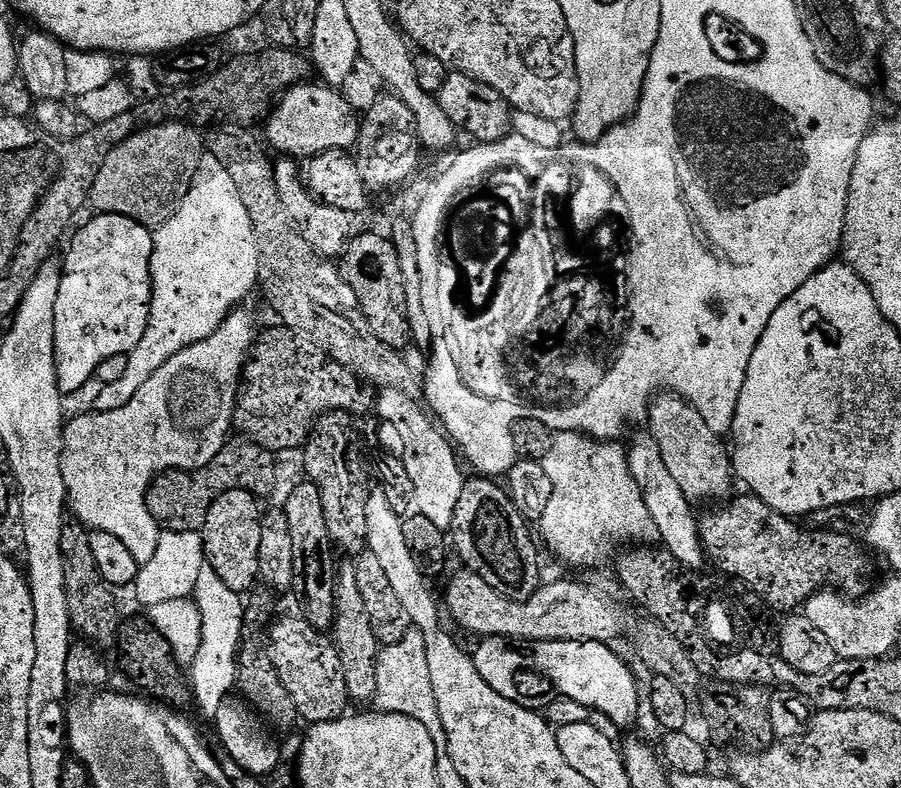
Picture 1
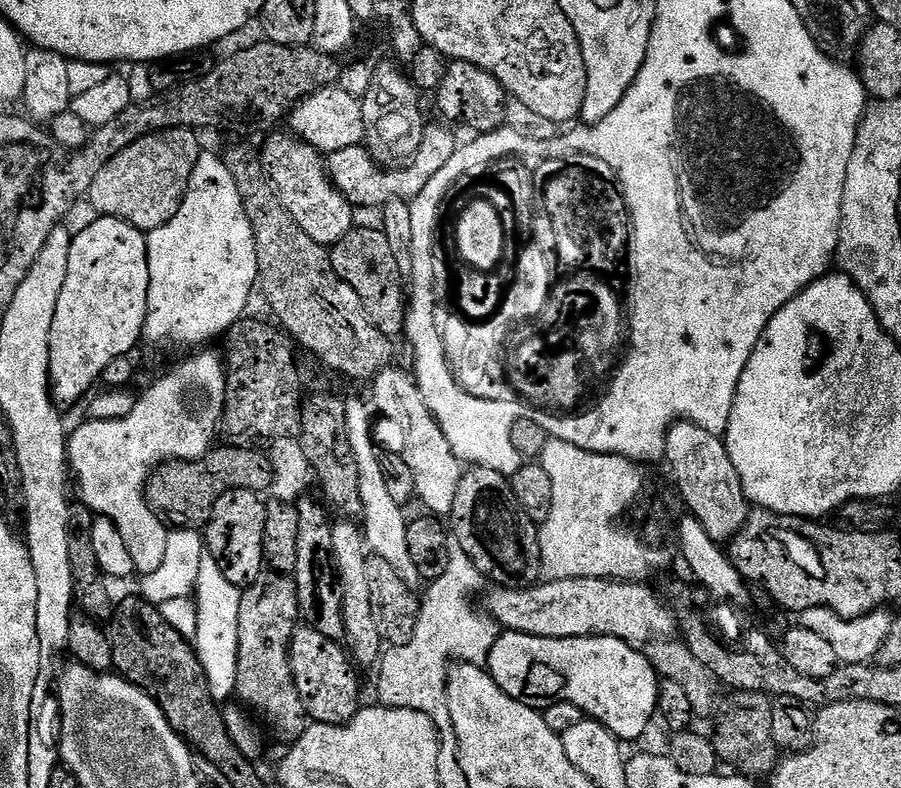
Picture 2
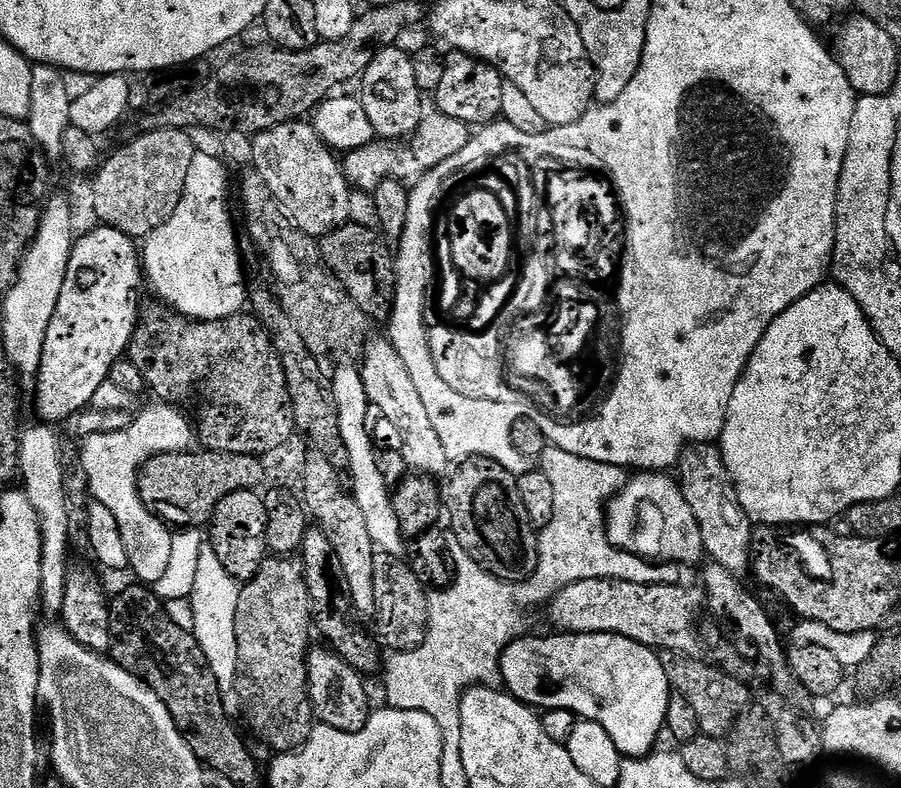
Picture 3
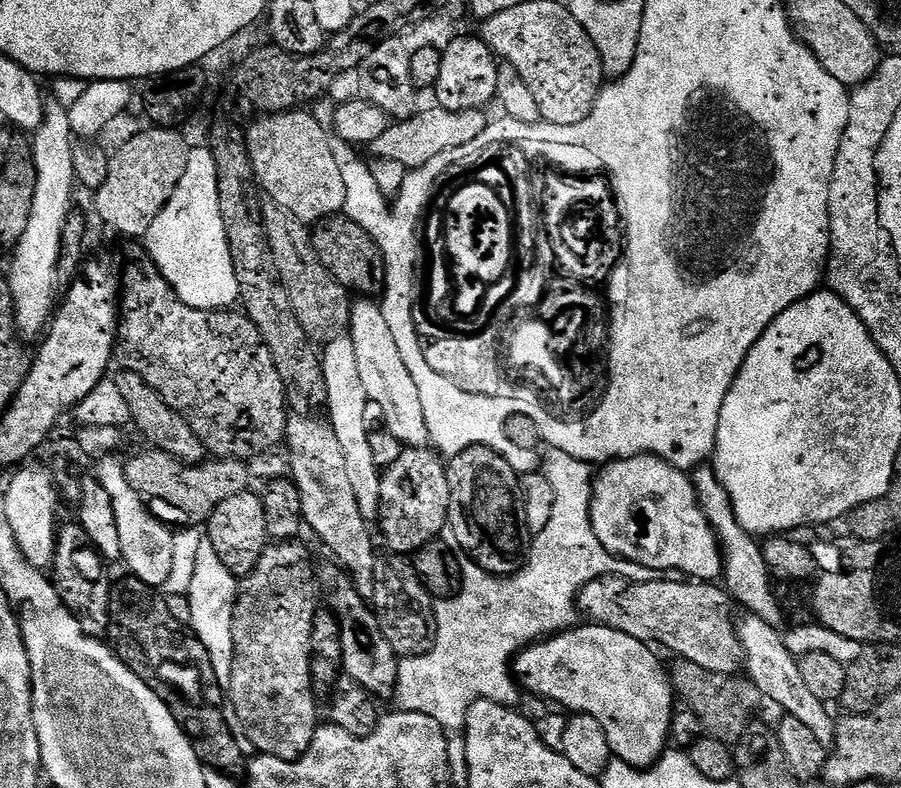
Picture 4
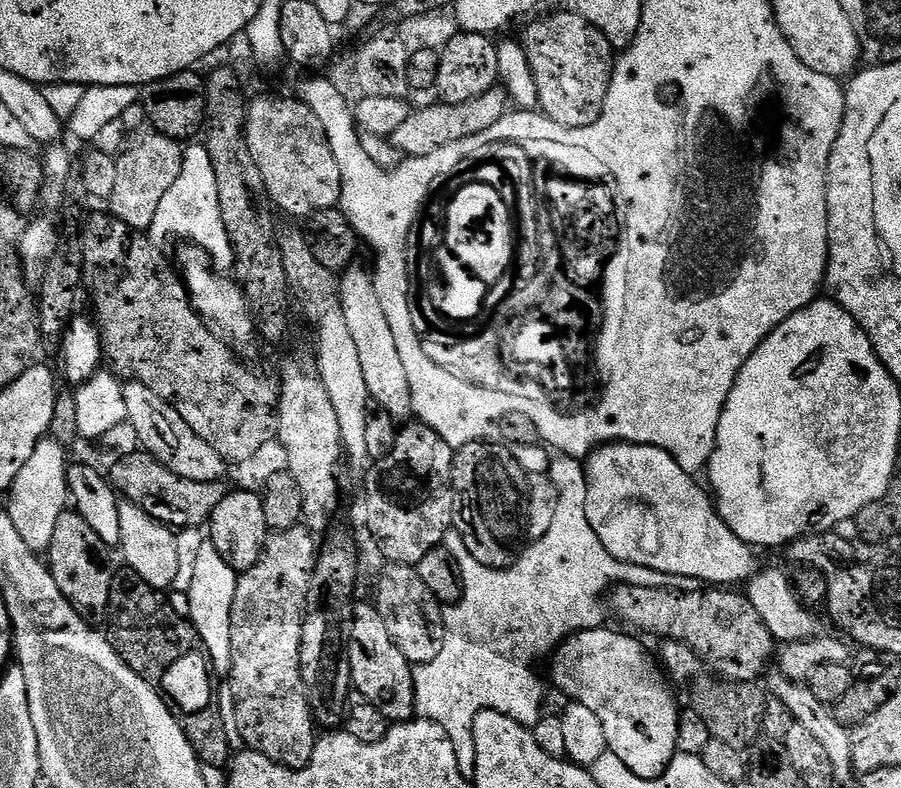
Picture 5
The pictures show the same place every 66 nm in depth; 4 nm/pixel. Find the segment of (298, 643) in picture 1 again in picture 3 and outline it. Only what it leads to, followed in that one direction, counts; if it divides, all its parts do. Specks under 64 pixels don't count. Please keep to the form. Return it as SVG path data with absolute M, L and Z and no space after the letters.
M313 647L307 658L308 696L315 719L321 724L343 732L357 732L366 726L373 714L370 698L361 673L356 672L329 647Z

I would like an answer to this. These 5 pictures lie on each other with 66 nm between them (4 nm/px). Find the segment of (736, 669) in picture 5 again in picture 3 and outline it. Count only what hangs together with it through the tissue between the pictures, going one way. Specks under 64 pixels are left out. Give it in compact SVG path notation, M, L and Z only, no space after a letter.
M595 576L579 580L556 593L546 611L553 629L582 634L618 634L642 646L666 652L696 656L702 648L702 636L696 633L696 615L706 608L703 587L683 588L683 583L641 584L636 578Z

